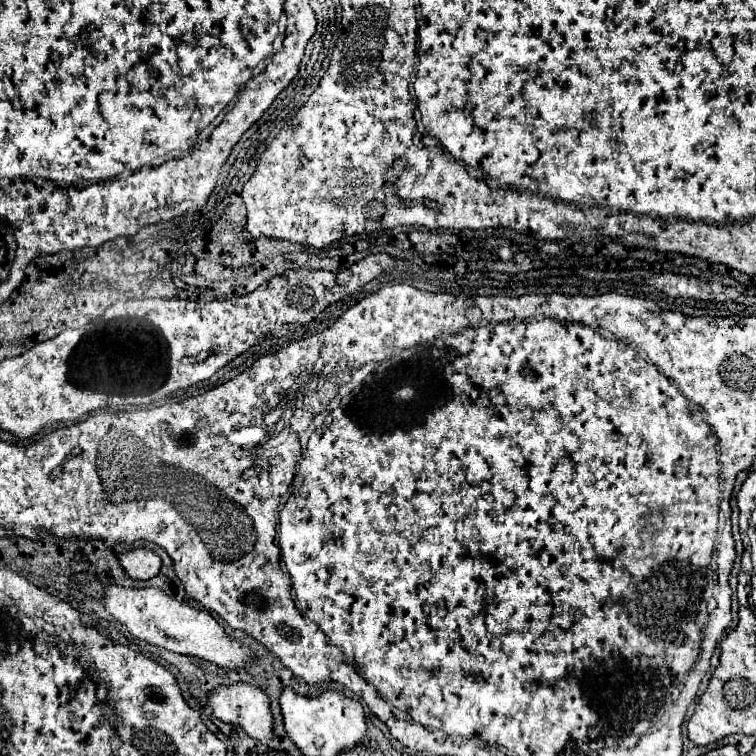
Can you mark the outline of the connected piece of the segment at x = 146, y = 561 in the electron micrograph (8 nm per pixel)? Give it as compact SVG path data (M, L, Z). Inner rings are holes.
M149 549L127 551L127 553L119 555L119 561L131 579L143 579L145 581L145 579L155 577L161 569L161 559Z

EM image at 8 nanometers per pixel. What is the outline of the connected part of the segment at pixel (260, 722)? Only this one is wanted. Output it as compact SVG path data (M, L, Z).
M247 683L217 687L209 697L209 705L217 719L239 725L249 737L259 741L273 737L271 701L259 687Z

